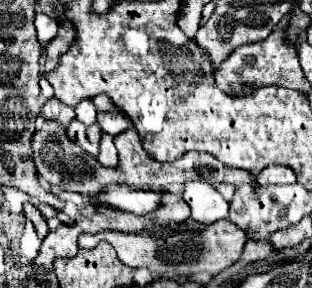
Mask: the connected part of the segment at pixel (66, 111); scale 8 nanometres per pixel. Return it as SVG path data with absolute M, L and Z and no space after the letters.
M49 99L45 103L45 107L41 109L41 117L43 119L53 119L53 121L57 121L61 125L69 125L69 121L75 117L75 111L73 111L73 107L63 105L57 99Z

